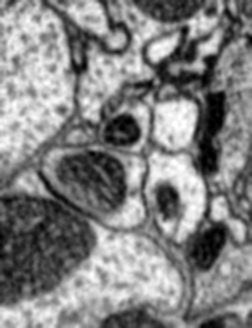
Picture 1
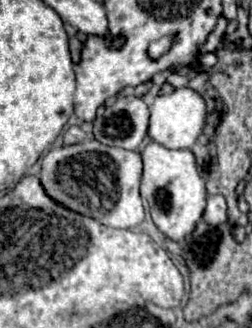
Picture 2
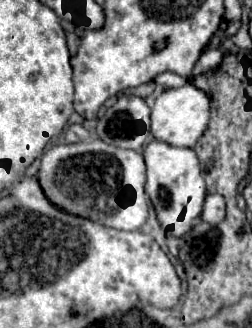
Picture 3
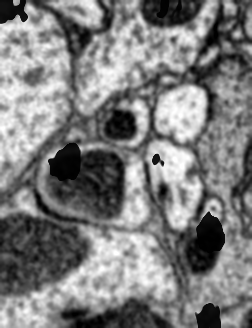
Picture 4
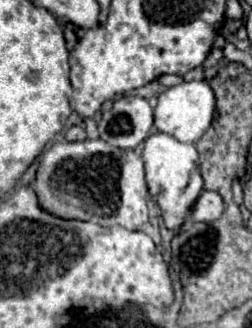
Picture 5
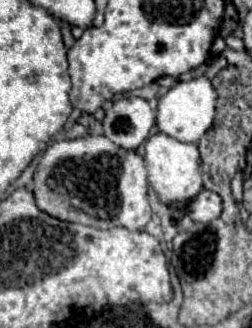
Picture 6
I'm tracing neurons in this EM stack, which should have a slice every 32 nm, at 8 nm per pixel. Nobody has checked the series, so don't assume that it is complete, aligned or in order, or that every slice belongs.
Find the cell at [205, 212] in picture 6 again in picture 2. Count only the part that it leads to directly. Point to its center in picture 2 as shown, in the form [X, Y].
[216, 213]

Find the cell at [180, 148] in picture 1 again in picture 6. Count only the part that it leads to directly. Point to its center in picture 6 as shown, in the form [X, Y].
[185, 113]

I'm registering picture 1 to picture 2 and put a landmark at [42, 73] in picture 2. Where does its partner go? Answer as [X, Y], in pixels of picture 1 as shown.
[41, 71]

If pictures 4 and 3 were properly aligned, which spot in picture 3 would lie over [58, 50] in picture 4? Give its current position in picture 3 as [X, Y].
[55, 49]

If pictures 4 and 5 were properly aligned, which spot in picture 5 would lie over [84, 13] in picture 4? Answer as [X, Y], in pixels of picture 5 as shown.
[80, 11]

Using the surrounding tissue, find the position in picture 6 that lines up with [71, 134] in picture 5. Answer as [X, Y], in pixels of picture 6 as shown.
[72, 133]

